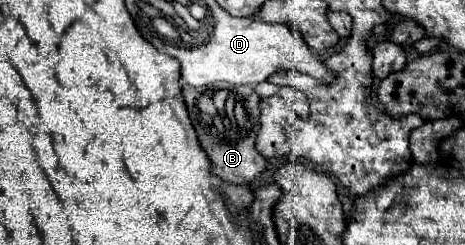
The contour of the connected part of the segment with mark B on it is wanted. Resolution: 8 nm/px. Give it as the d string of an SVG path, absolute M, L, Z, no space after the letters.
M183 85L183 97L187 103L187 111L189 117L195 125L199 143L203 147L203 151L207 153L209 161L211 161L211 173L221 177L227 183L235 183L235 185L247 185L251 183L263 169L265 169L265 159L261 157L261 153L255 149L255 137L259 131L259 95L253 91L253 87L233 87L235 95L237 95L237 103L235 103L235 113L233 113L233 125L223 123L223 127L217 127L217 119L203 113L199 109L199 99L207 93L207 89L201 87L189 87Z

